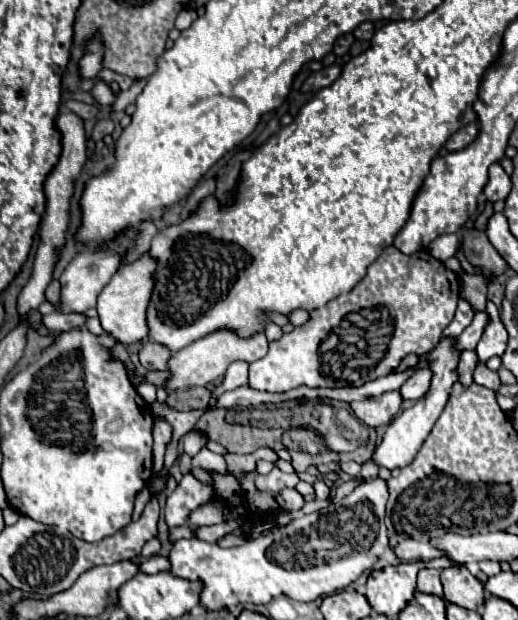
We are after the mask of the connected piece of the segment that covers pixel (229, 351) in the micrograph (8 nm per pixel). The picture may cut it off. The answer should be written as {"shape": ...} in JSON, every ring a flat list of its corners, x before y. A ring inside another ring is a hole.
{"shape":[[218,329,218,333,210,333,210,337,200,337,198,341,190,343,186,349,180,349,170,359,170,373,172,379,166,381,170,389,186,389,186,387,204,387,212,383,216,377,222,377,226,367,232,361,256,361,268,353,268,339,264,333,254,333,254,337,242,339,238,333,230,333,230,329]]}

